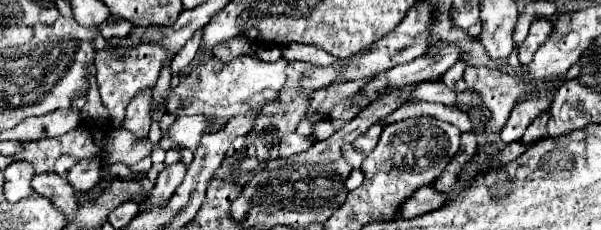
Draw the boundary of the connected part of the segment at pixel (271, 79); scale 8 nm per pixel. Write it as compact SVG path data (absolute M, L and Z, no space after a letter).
M240 56L240 58L234 58L230 64L224 64L218 58L210 58L204 64L200 64L198 68L194 68L172 90L172 94L166 102L166 110L176 116L184 116L184 114L206 116L210 120L208 132L218 132L228 118L252 110L252 106L248 104L248 100L252 96L266 92L266 90L280 92L286 82L288 64L290 64L290 60L286 60L286 58L280 58L276 62L264 62L258 56Z

